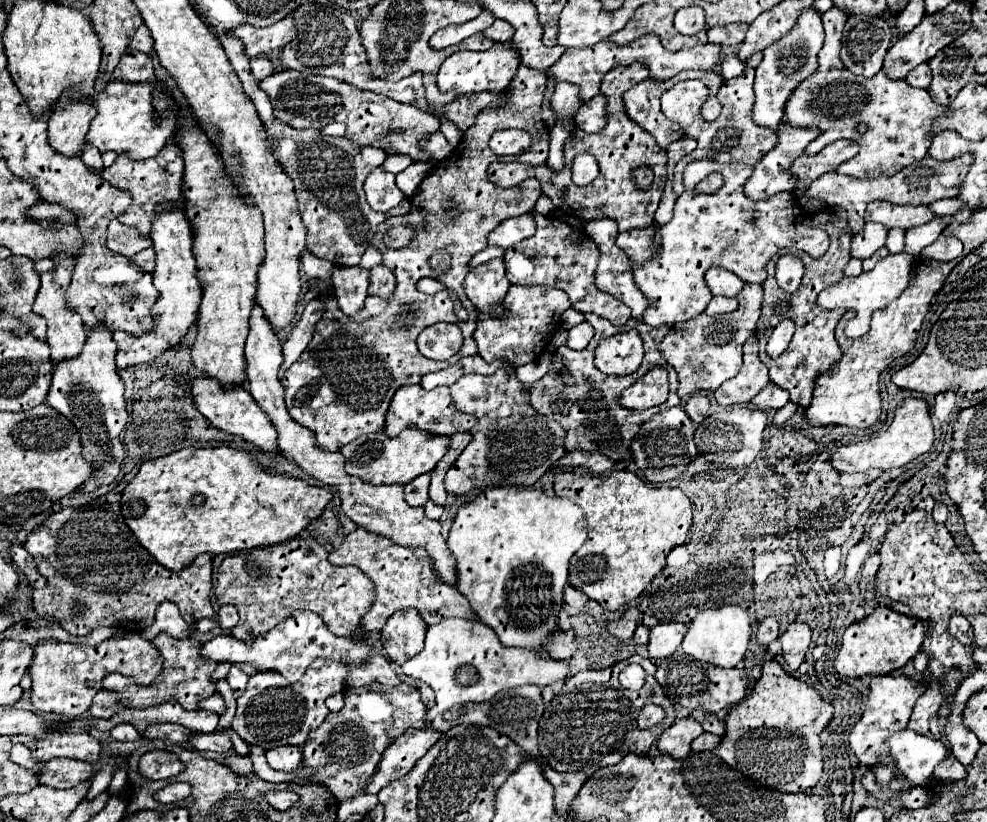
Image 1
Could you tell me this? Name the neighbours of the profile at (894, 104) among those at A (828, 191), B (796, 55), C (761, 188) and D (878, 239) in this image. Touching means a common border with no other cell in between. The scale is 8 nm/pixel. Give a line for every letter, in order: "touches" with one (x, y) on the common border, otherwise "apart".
A: touches (880, 176)
B: touches (813, 73)
C: touches (804, 126)
D: apart

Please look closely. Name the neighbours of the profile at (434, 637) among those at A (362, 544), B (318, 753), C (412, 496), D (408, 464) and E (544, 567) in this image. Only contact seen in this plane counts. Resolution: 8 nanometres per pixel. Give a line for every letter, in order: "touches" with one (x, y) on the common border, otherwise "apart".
A: touches (454, 617)
B: touches (427, 717)
C: apart
D: apart
E: touches (502, 642)

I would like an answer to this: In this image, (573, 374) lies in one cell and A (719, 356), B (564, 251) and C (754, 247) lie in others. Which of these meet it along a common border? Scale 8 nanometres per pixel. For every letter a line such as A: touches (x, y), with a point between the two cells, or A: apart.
A: touches (659, 349)
B: touches (607, 319)
C: touches (655, 327)

